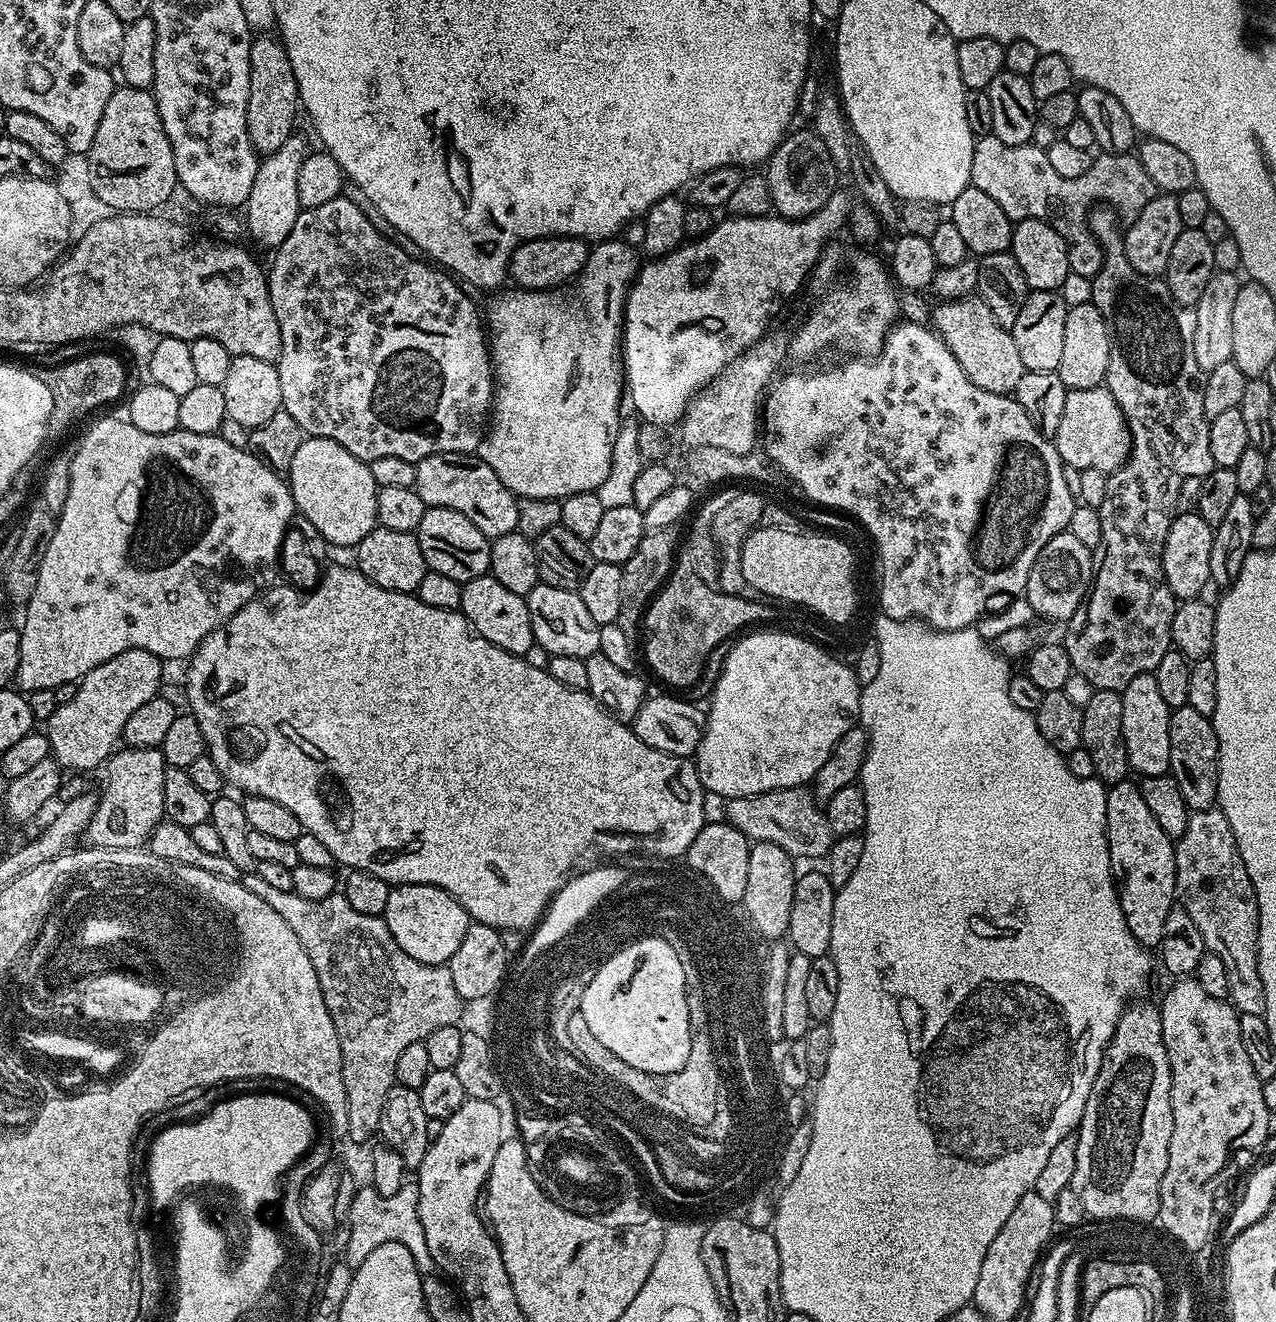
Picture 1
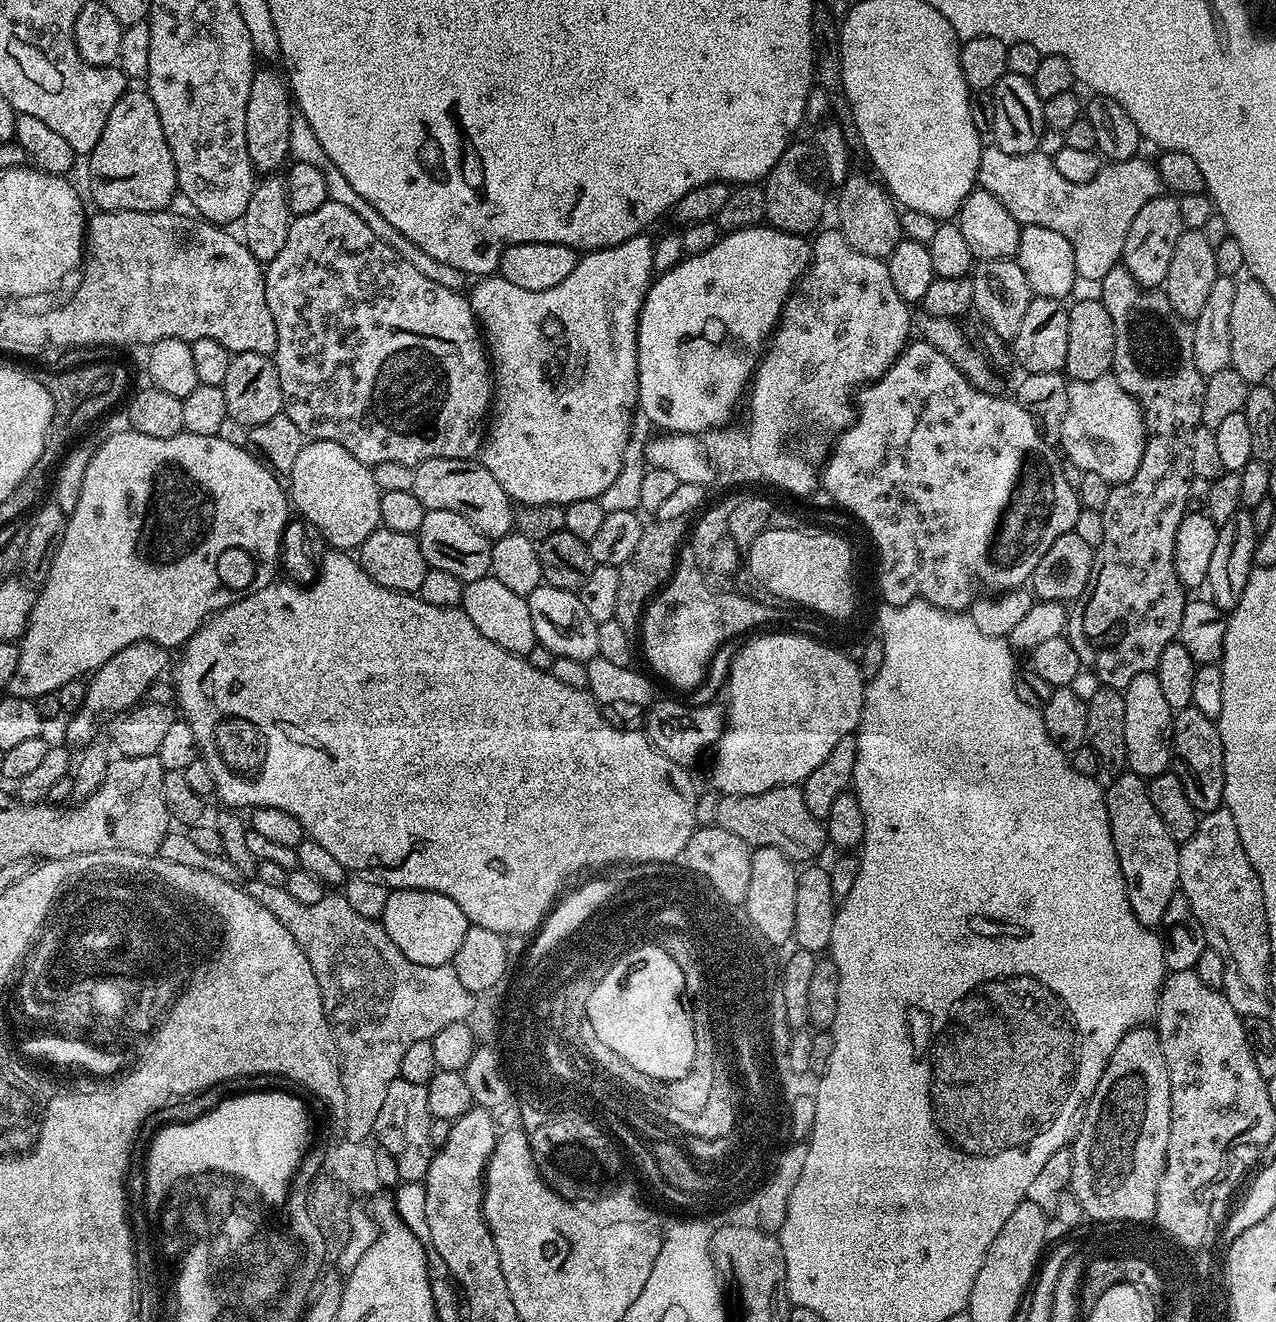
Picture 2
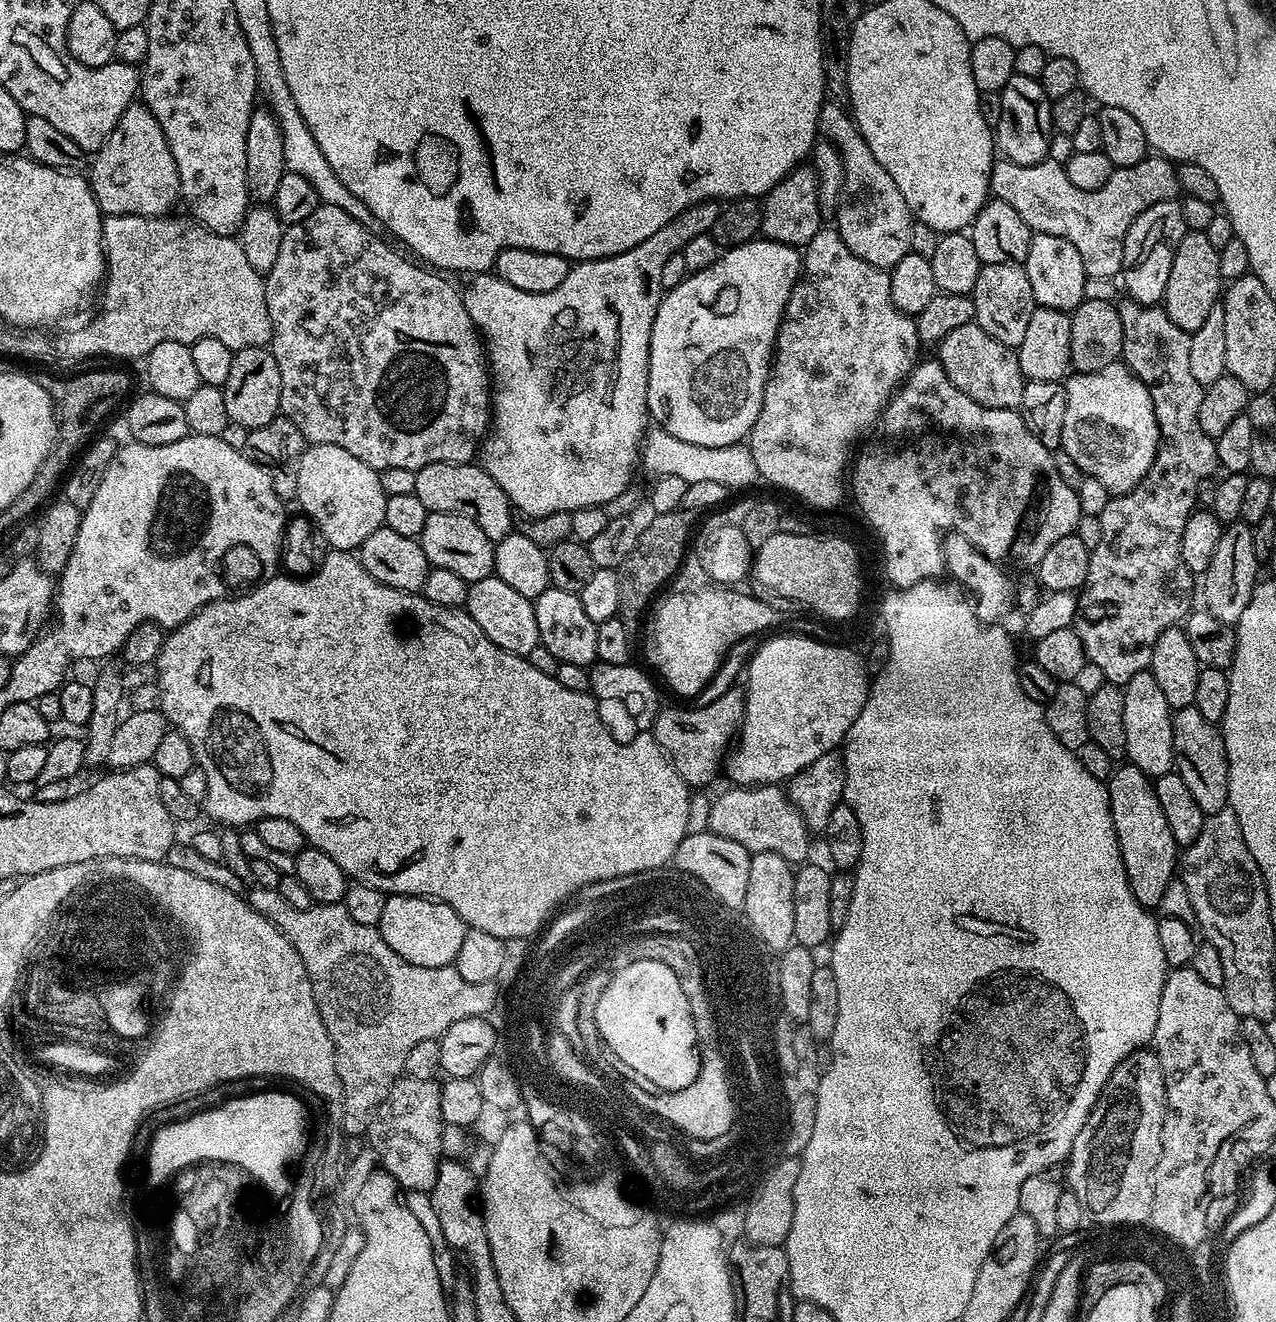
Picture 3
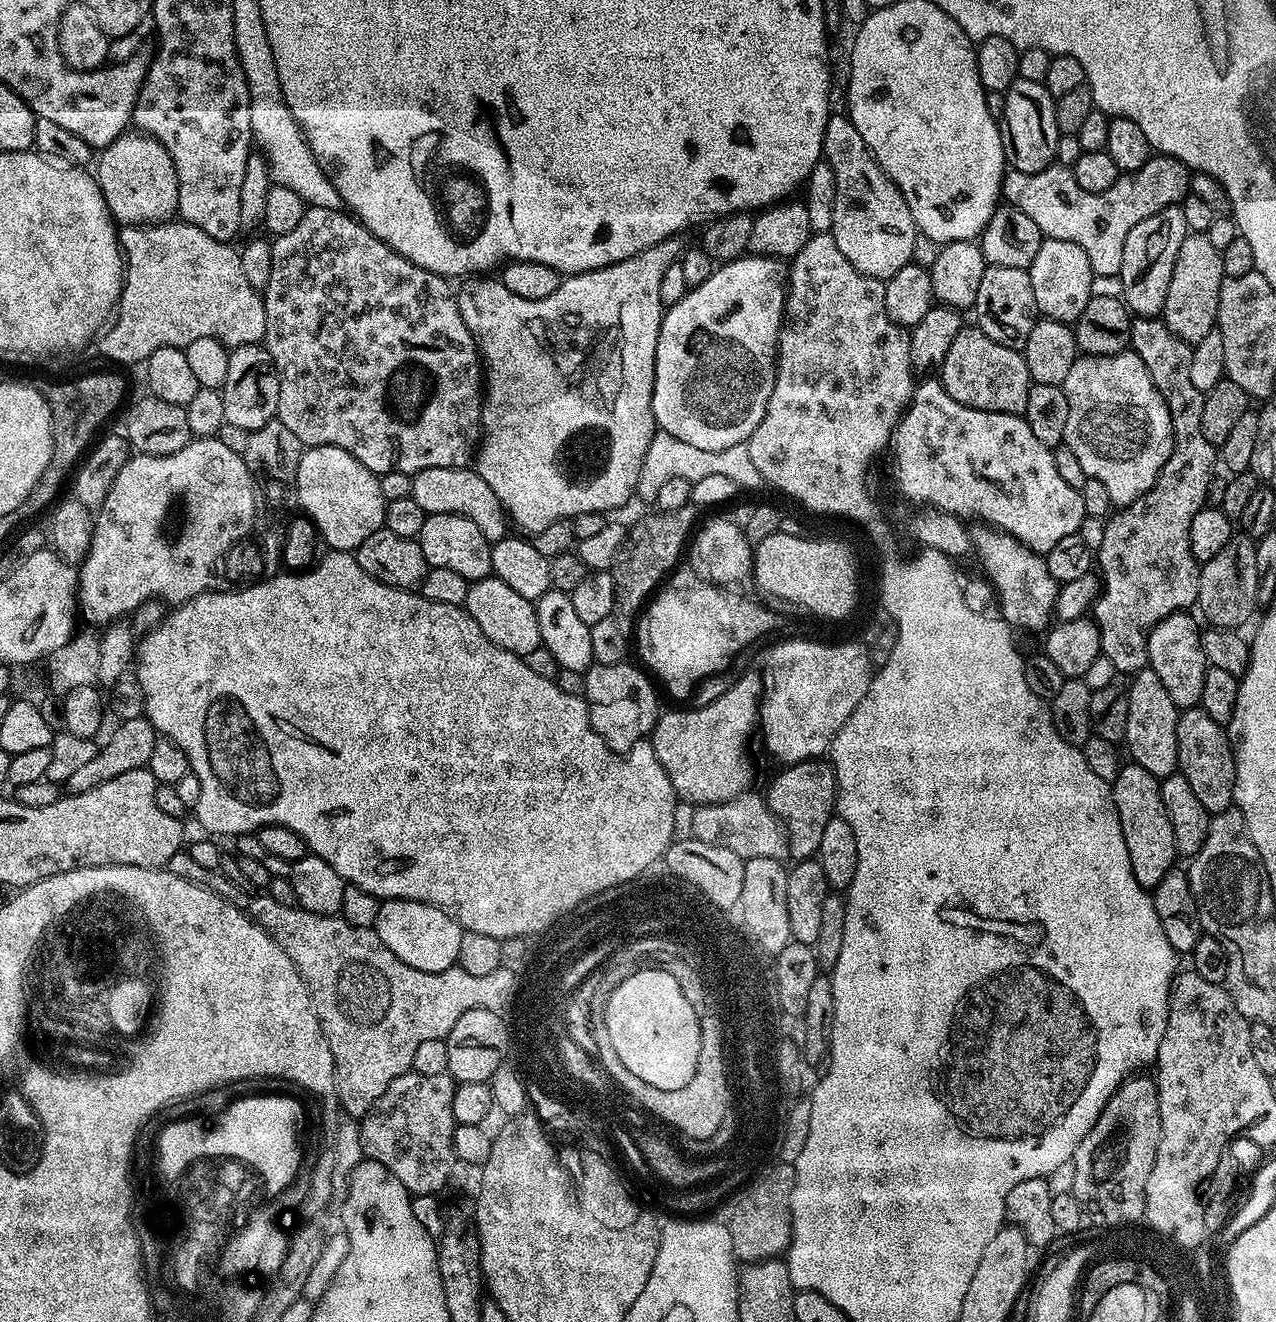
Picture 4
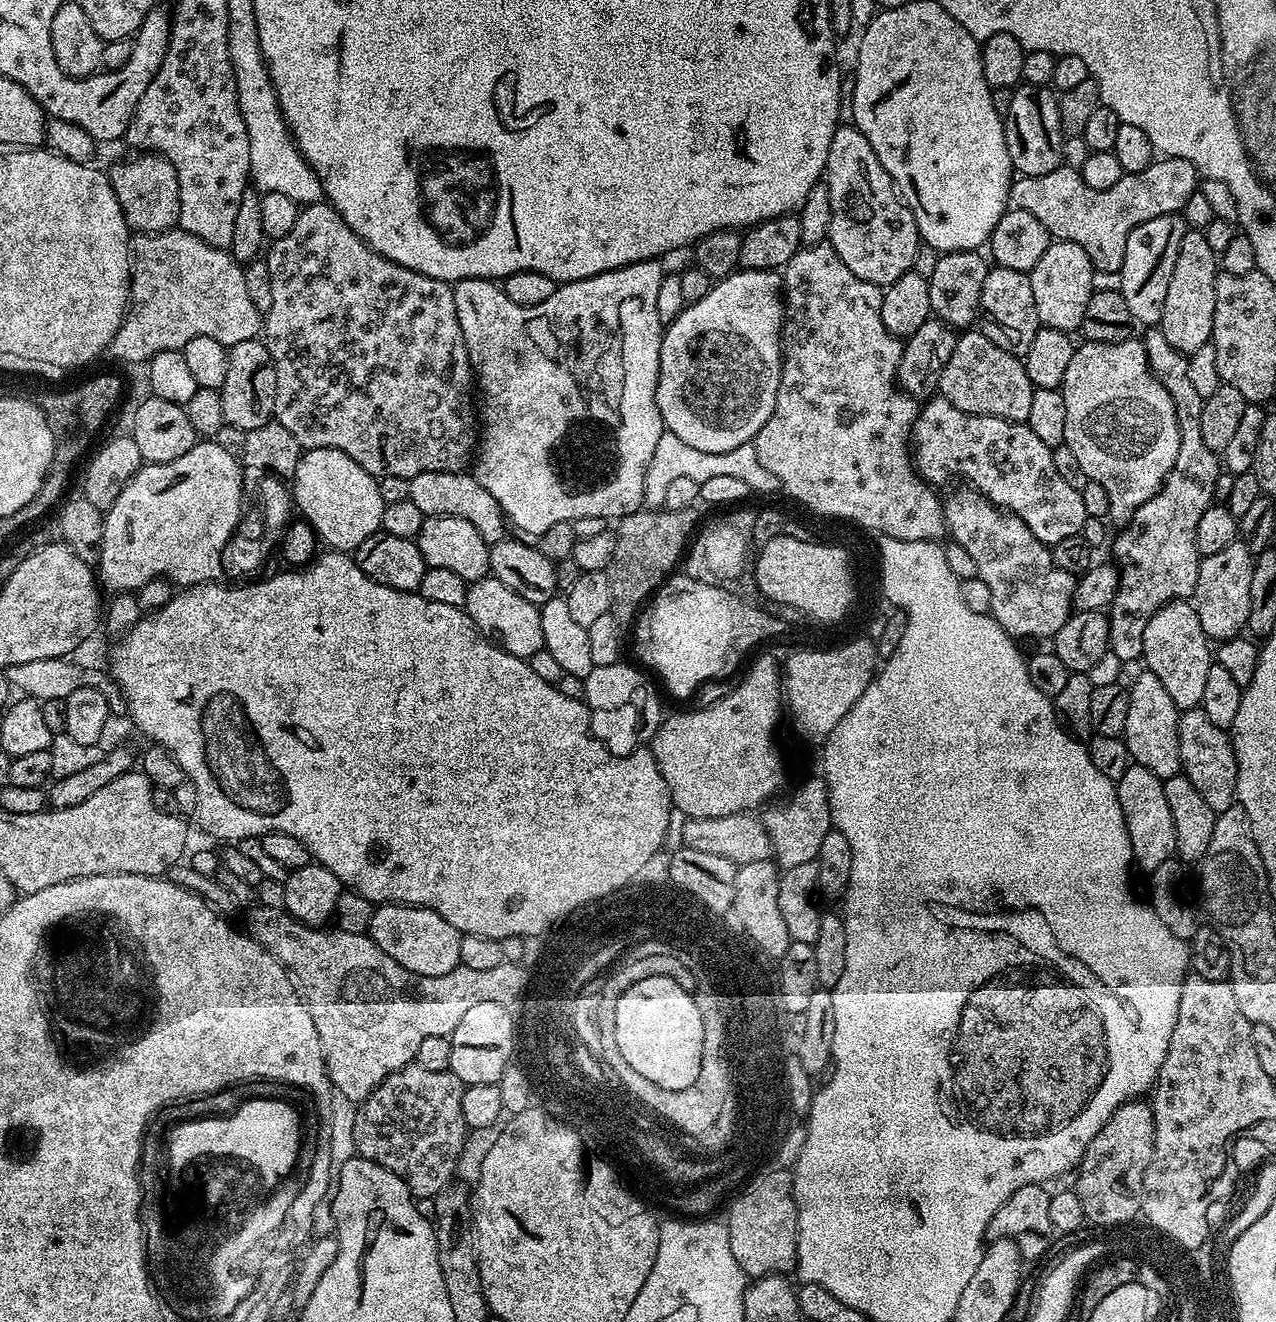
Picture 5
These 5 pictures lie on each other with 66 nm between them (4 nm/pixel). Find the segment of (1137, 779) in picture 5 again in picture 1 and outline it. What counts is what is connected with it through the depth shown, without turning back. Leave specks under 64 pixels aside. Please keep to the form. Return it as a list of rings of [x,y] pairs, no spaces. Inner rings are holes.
[[[1125,778],[1108,788],[1106,798],[1106,834],[1110,850],[1112,878],[1116,881],[1116,893],[1120,895],[1122,914],[1130,934],[1149,950],[1159,949],[1162,930],[1166,926],[1166,914],[1177,903],[1176,894],[1176,846],[1166,830],[1158,826],[1154,814],[1146,806],[1139,783]]]

